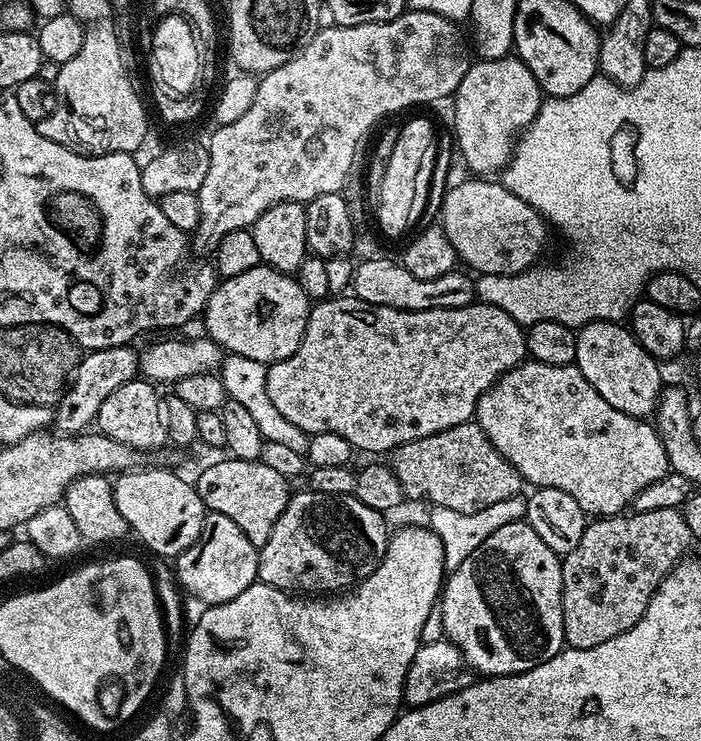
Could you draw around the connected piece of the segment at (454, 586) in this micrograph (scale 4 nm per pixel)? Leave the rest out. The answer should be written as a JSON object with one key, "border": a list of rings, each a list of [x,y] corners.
{"border":[[[515,520],[502,526],[502,530],[494,530],[494,534],[490,534],[490,538],[486,538],[486,542],[482,542],[482,546],[478,546],[478,550],[474,550],[474,554],[470,554],[466,558],[466,562],[462,562],[462,566],[453,568],[447,573],[438,601],[438,611],[444,627],[444,639],[449,640],[454,646],[458,646],[458,650],[463,654],[464,660],[473,673],[484,678],[522,674],[526,670],[534,670],[534,666],[554,658],[554,654],[561,652],[565,647],[564,611],[562,610],[562,586],[564,583],[560,569],[561,563],[562,560],[558,553],[550,550],[550,546],[546,546],[546,542],[542,542],[542,538],[538,538],[538,534],[534,534],[534,530],[528,523],[524,520]]]}

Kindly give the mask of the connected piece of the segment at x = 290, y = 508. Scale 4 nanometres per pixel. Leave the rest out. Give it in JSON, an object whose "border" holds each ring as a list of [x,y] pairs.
{"border":[[[293,491],[289,495],[286,510],[282,510],[282,518],[274,522],[274,530],[266,546],[258,550],[259,583],[283,588],[289,594],[336,594],[351,589],[357,582],[374,574],[388,549],[390,527],[384,521],[387,520],[385,513],[370,510],[370,506],[362,506],[362,502],[358,502],[358,498],[351,494],[327,496],[321,492],[303,491]]]}

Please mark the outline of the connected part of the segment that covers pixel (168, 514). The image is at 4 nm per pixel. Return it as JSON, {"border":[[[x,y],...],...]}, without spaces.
{"border":[[[137,466],[115,477],[112,493],[116,505],[134,536],[136,532],[150,551],[175,558],[198,538],[206,515],[204,503],[198,498],[195,487],[189,481],[187,484],[178,473],[168,468],[144,467]]]}

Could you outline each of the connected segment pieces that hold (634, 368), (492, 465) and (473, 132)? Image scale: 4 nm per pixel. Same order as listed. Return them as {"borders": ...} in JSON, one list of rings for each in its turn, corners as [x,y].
{"borders":[[[[615,320],[583,324],[576,333],[575,358],[579,372],[616,410],[636,419],[645,419],[656,410],[664,386],[661,365],[636,340],[631,327]]],[[[475,422],[459,424],[450,430],[406,442],[391,452],[390,466],[398,482],[402,482],[404,495],[409,501],[425,496],[429,505],[466,514],[474,514],[480,508],[494,506],[494,502],[519,496],[522,492],[518,470],[514,470],[498,450],[494,450],[490,438],[486,438]]],[[[515,54],[497,60],[477,59],[469,63],[454,93],[455,100],[452,128],[456,131],[460,156],[472,171],[469,173],[480,178],[503,173],[520,133],[532,125],[542,103],[542,93],[534,74],[530,74],[528,67]]]]}

